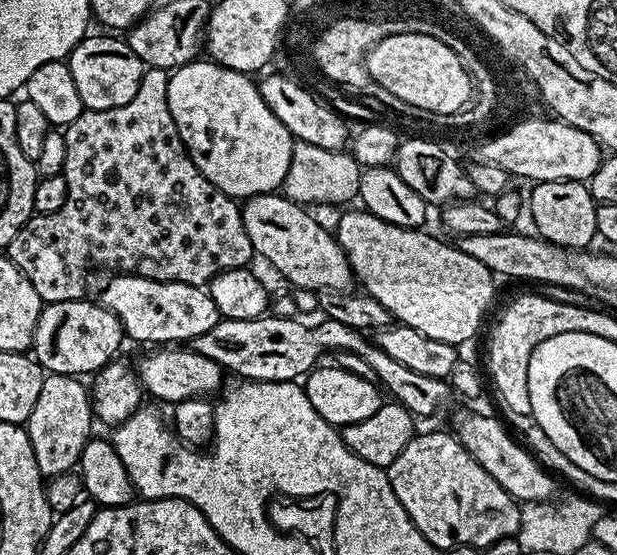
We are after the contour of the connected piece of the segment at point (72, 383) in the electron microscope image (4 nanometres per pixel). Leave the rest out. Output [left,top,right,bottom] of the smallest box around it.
[26,374,94,477]

